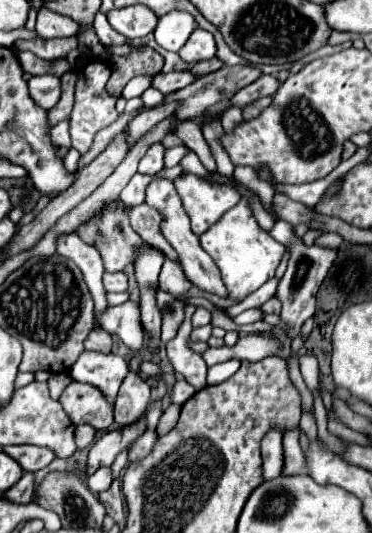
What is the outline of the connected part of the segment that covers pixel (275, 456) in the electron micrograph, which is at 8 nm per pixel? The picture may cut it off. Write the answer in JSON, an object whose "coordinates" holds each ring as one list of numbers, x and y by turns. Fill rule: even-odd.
{"coordinates":[[273,427,261,441,261,455,263,455,263,477,275,479,283,469,283,445,281,445,281,431]]}

